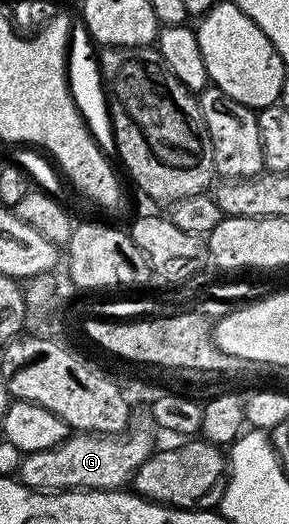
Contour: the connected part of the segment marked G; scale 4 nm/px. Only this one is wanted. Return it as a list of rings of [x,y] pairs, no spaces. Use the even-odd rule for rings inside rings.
[[[127,430],[120,435],[95,435],[93,433],[71,433],[60,445],[52,449],[29,452],[18,466],[16,478],[33,491],[57,493],[59,491],[120,491],[131,482],[144,461],[154,454],[156,444],[146,431]]]

